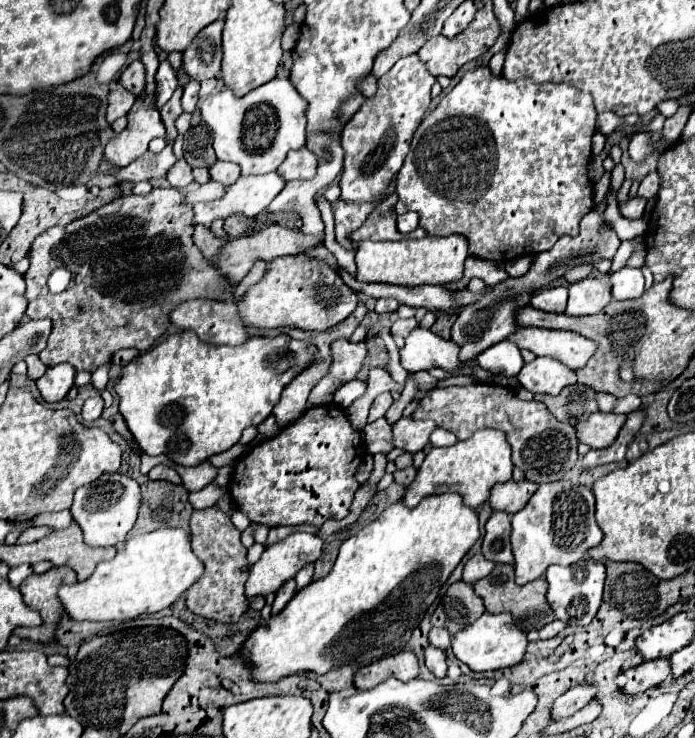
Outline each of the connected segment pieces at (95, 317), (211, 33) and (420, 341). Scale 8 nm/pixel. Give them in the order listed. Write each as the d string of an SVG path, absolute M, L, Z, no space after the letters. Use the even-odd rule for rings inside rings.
M154 188L148 196L120 196L114 202L90 212L88 216L68 224L56 226L44 232L44 236L36 238L30 252L30 268L24 274L28 284L26 298L28 308L26 316L32 320L38 318L52 318L54 328L48 338L46 348L38 354L46 366L56 366L60 362L72 364L78 372L88 370L94 372L100 364L110 362L114 352L122 348L138 348L140 352L148 350L170 326L170 310L172 306L192 300L192 298L226 298L232 290L228 282L212 268L208 260L204 260L198 248L192 244L192 208L182 206L182 194L176 188ZM56 268L66 268L72 272L70 286L60 292L52 294L48 290L48 276ZM88 298L88 308L76 308L76 300Z
M224 18L202 28L192 44L184 50L182 66L192 80L206 80L216 78L220 74L220 60L222 60L222 28Z
M416 326L406 336L404 346L400 348L400 364L408 372L428 370L434 366L456 370L462 366L458 364L458 348L450 344L450 340L444 340L422 326Z

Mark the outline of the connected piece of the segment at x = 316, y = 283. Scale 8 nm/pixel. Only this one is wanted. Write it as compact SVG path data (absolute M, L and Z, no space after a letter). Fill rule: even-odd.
M306 254L280 256L270 262L258 284L250 286L236 302L240 322L252 328L298 328L298 330L324 330L340 324L356 308L358 296L352 292L320 258Z

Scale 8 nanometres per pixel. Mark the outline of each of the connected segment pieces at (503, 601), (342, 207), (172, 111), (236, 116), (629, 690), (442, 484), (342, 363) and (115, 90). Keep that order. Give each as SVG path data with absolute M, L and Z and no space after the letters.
M498 564L488 574L488 578L482 578L482 580L478 580L474 584L476 594L484 600L484 606L486 606L486 610L490 614L510 612L512 618L514 618L514 624L524 632L540 630L544 624L554 620L554 612L546 602L546 588L548 588L546 578L538 578L538 580L532 580L532 582L528 582L524 586L518 586L514 582L514 566L512 564Z
M342 200L334 202L334 218L336 218L336 240L340 246L344 246L346 250L354 252L350 234L360 228L364 224L364 220L368 218L368 214L372 212L372 204L362 204L360 208L356 208L354 204L342 204Z
M178 86L172 94L172 98L160 108L160 116L162 116L162 122L166 126L166 132L168 132L168 142L172 142L176 138L176 128L174 128L174 120L182 114L182 106L180 106L180 98L182 98L182 88Z
M274 78L264 86L236 98L232 90L220 90L202 102L202 120L214 132L214 150L218 160L234 162L242 168L242 176L276 172L290 150L306 142L306 100L296 92L290 80Z
M668 658L644 662L644 664L640 664L640 666L634 666L634 668L626 670L624 674L626 674L628 682L626 682L626 686L622 688L622 692L628 694L628 696L642 694L642 692L646 692L648 688L658 686L666 676L670 676L670 672L668 672Z
M478 430L464 442L456 442L446 448L432 448L426 454L426 460L418 468L414 482L408 486L404 494L404 502L414 508L424 496L430 494L444 494L444 492L458 492L462 494L464 502L470 508L478 508L490 496L490 490L498 482L508 482L512 478L512 458L510 458L510 444L500 430Z
M334 340L330 346L332 364L328 374L312 388L308 398L308 408L330 404L334 392L346 384L356 380L364 358L368 354L364 342L350 342L350 340Z
M112 84L112 90L110 90L110 96L108 96L108 112L106 112L108 122L112 124L116 118L126 116L128 110L132 108L134 100L136 100L136 96L132 92L122 88L120 84Z

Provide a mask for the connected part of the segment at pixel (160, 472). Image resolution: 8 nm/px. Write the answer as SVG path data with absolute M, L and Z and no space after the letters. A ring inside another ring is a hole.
M164 464L154 466L154 468L148 472L148 478L150 478L150 480L168 480L168 482L180 484L180 476L178 476L170 466L164 466Z

